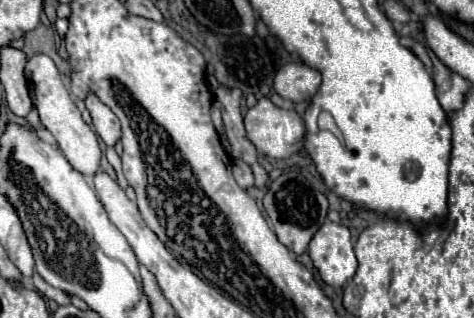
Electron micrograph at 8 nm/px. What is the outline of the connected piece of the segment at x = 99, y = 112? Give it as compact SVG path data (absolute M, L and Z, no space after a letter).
M89 95L85 99L85 105L93 117L93 127L97 135L105 141L107 147L113 147L121 139L121 123L117 115L113 115L113 111L107 105L103 105L95 95Z

